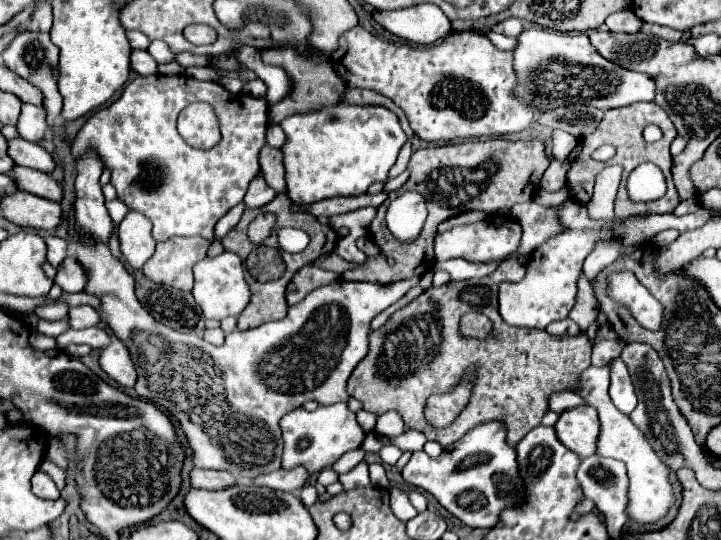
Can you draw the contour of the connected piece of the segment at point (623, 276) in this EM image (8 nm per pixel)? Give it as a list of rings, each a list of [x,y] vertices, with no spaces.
[[[620,271],[609,275],[608,294],[617,302],[625,304],[635,320],[647,330],[659,330],[663,322],[663,306],[655,300],[649,290],[643,288],[630,271]]]

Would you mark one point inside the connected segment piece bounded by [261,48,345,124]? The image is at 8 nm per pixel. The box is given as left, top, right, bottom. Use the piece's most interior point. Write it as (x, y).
(316, 85)

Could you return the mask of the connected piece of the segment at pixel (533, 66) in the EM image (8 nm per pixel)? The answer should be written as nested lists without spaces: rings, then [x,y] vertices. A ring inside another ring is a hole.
[[[539,25],[523,30],[519,46],[515,48],[515,72],[519,78],[517,94],[527,104],[537,106],[537,112],[575,102],[611,110],[635,102],[653,102],[655,96],[653,78],[601,58],[589,38],[581,32],[553,32],[553,29]]]

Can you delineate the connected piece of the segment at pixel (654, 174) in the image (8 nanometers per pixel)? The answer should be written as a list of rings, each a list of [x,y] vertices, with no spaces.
[[[651,162],[637,166],[629,174],[626,187],[630,199],[635,202],[651,202],[667,192],[663,172]]]

